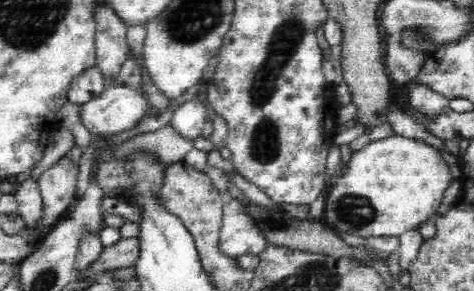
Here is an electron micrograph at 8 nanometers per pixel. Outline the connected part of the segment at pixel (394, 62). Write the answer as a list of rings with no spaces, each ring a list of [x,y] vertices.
[[[390,34],[384,40],[384,66],[389,81],[395,85],[401,85],[413,79],[423,63],[423,54],[411,52],[401,46],[397,46],[396,34]]]

